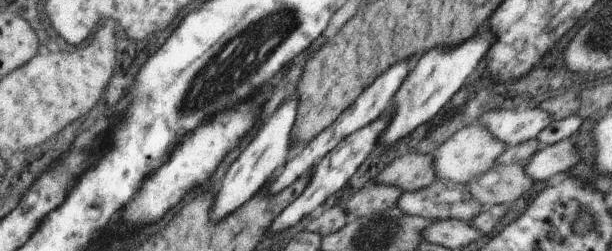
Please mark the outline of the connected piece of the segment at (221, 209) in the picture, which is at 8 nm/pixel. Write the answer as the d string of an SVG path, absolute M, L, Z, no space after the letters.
M296 99L292 101L283 101L277 111L268 119L268 122L256 133L256 137L250 141L250 144L244 149L240 156L232 163L228 173L222 179L220 191L214 197L214 205L210 209L210 221L218 223L226 215L234 213L240 205L251 200L258 193L262 192L278 173L282 173L284 166L290 160L293 153L289 143L290 134L294 127L298 103Z

